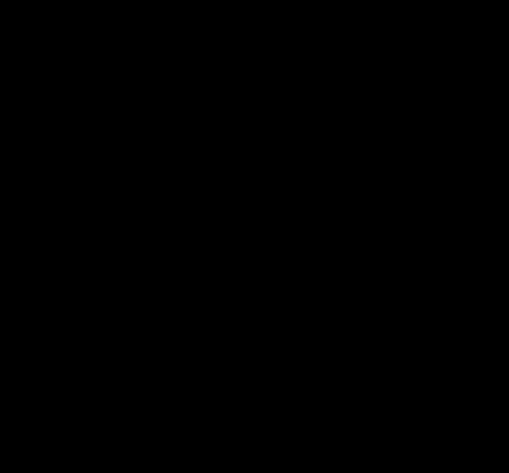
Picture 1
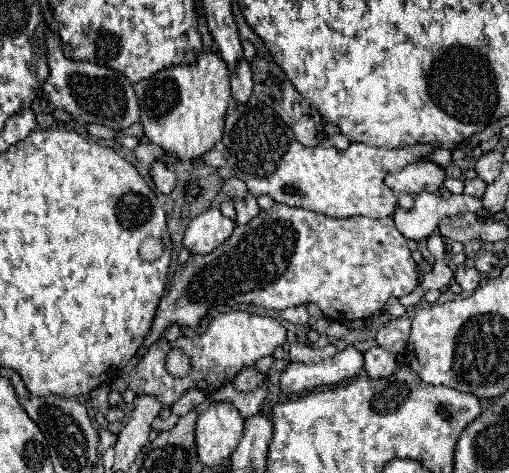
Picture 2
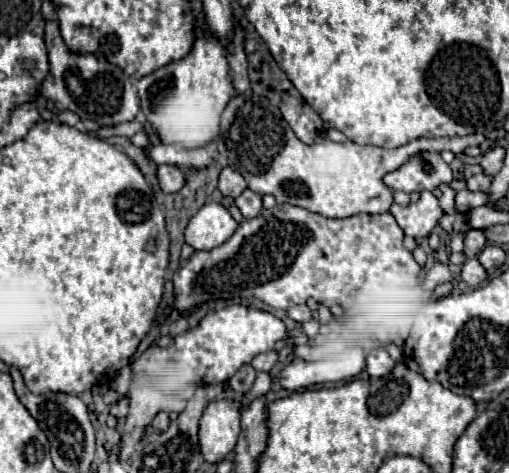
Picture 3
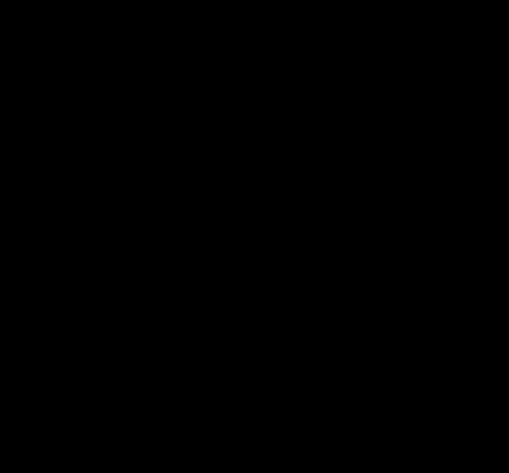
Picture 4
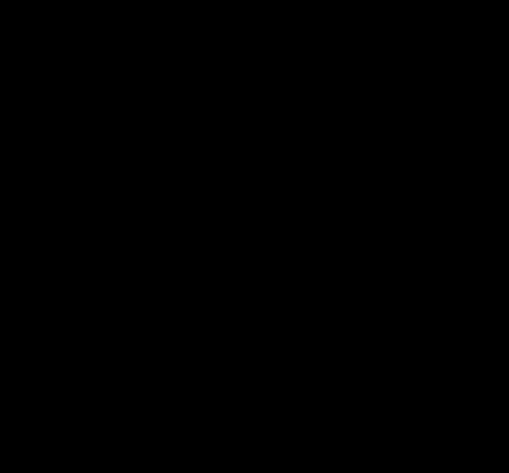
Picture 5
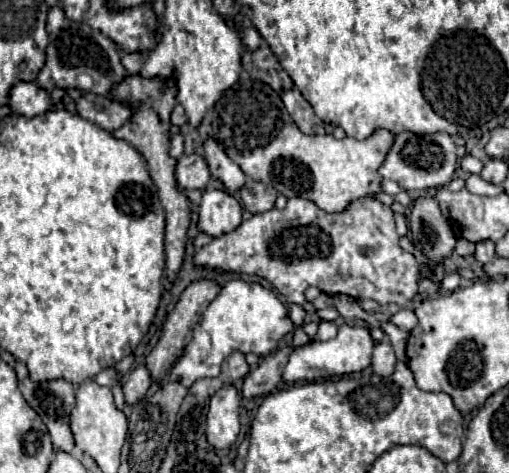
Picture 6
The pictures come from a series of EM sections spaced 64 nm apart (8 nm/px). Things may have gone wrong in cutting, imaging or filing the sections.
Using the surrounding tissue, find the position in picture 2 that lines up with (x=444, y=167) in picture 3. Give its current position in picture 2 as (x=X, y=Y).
(x=444, y=167)

